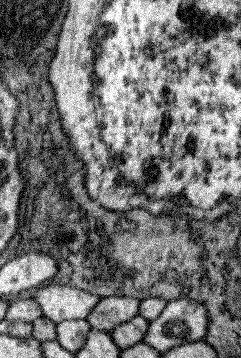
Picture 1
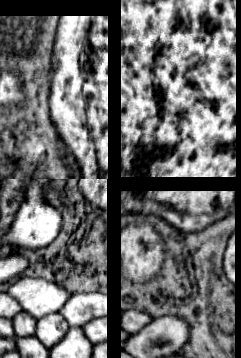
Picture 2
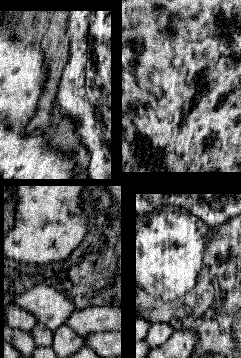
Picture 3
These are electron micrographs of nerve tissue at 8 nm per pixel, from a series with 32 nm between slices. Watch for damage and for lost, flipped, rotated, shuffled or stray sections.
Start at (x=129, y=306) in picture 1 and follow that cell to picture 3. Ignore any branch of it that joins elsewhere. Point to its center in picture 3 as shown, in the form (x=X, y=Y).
(x=104, y=318)

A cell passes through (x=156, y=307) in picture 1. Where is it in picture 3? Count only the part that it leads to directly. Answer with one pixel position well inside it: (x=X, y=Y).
(x=160, y=333)

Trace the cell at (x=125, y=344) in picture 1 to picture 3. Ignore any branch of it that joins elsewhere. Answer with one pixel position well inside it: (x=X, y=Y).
(x=109, y=345)

